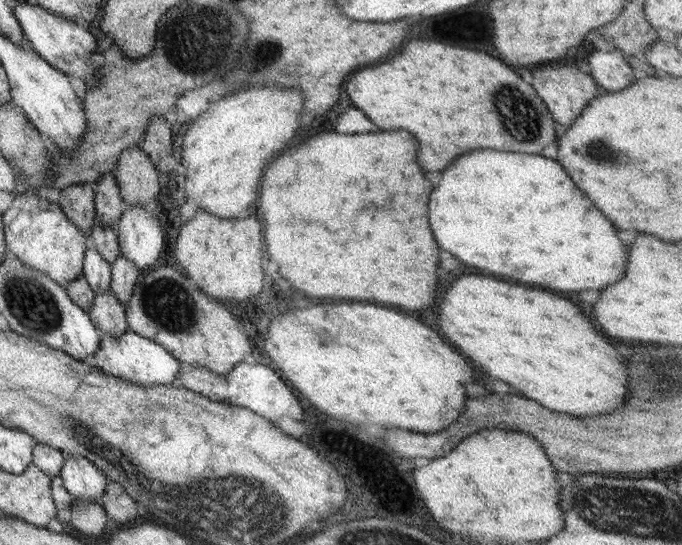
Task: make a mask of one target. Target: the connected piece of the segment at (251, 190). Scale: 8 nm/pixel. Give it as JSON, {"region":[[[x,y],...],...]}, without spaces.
{"region":[[[250,86],[248,90],[240,90],[232,96],[212,102],[208,112],[190,121],[190,127],[184,134],[180,168],[185,173],[186,185],[180,189],[184,198],[180,204],[193,200],[202,211],[208,211],[220,218],[238,218],[258,198],[258,182],[262,178],[262,170],[282,150],[286,150],[290,138],[294,138],[302,100],[304,98],[300,96],[300,90],[278,86]]]}

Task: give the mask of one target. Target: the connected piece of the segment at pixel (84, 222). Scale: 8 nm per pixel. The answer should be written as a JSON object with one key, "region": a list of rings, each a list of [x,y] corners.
{"region":[[[85,184],[67,186],[61,190],[58,205],[68,215],[68,219],[90,236],[96,224],[95,193]]]}

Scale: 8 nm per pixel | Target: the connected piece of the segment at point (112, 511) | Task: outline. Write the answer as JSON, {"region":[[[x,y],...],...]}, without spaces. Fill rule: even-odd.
{"region":[[[108,480],[100,502],[102,508],[115,523],[128,522],[128,520],[136,518],[136,512],[138,512],[137,502],[124,491],[124,487],[118,482]]]}

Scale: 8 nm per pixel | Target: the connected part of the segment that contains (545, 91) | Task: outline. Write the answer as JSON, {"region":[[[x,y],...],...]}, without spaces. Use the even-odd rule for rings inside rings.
{"region":[[[544,66],[544,68],[540,68],[534,72],[532,86],[536,88],[538,96],[544,100],[544,104],[552,112],[554,120],[564,126],[570,126],[580,116],[580,112],[588,106],[588,102],[594,98],[594,94],[598,96],[598,92],[600,92],[600,88],[594,84],[591,74],[584,74],[572,66]]]}

